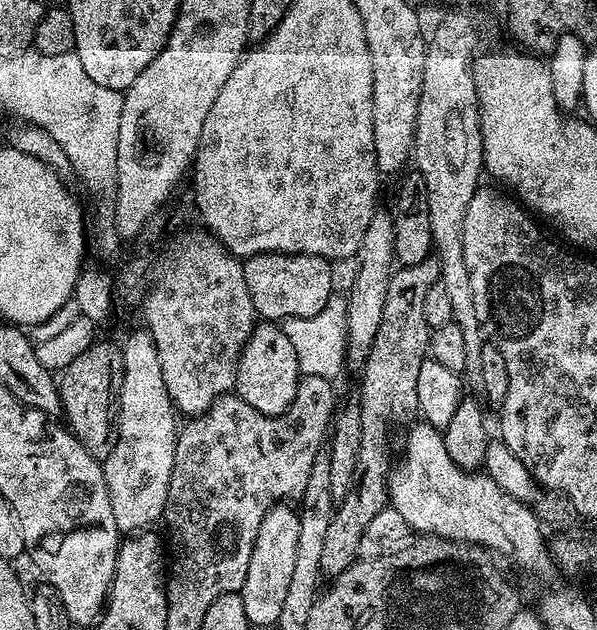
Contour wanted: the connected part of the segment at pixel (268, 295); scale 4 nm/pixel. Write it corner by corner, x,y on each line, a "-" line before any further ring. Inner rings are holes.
264,252
244,261
247,287
256,315
265,322
284,322
291,318
311,318
335,295
333,268
322,256
286,256
284,252

